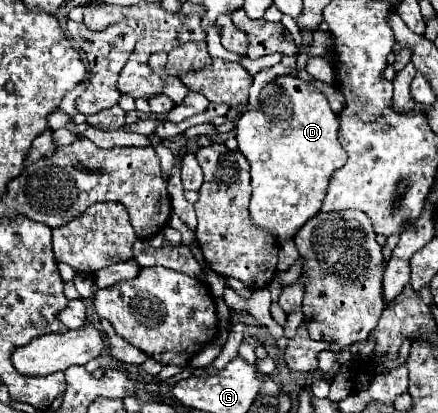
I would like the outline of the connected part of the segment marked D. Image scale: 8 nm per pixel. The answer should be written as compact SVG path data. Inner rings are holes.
M294 75L276 77L260 91L258 101L260 101L258 109L242 113L240 119L236 121L238 151L248 159L252 175L250 215L258 227L286 241L296 235L302 223L306 223L320 211L330 175L346 163L346 151L338 141L338 127L340 127L338 115L330 109L324 93L312 87L308 81L302 81Z

